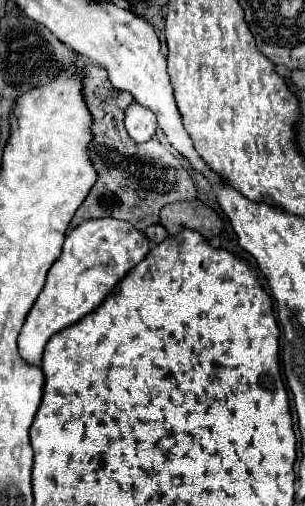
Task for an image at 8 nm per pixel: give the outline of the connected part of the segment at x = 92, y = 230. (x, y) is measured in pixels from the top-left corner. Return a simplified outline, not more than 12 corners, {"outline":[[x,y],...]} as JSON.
{"outline":[[89,219],[19,333],[19,355],[97,309],[149,251],[131,223]]}

